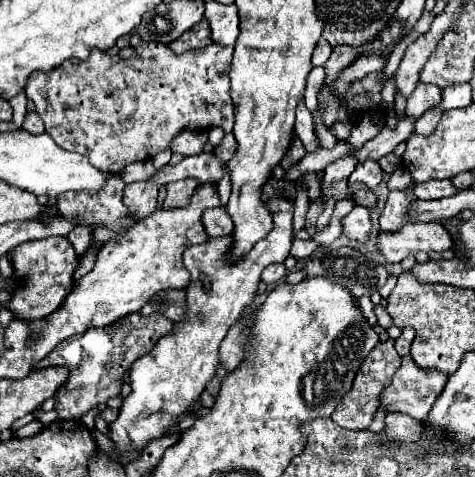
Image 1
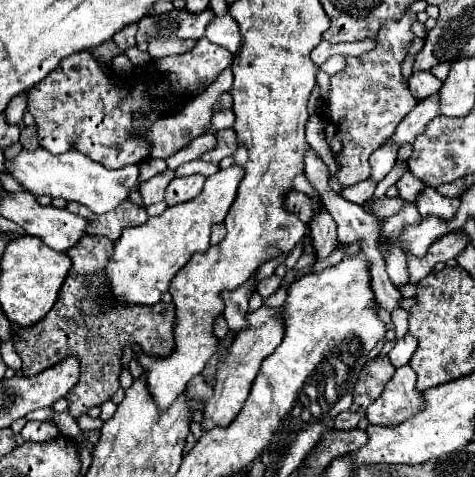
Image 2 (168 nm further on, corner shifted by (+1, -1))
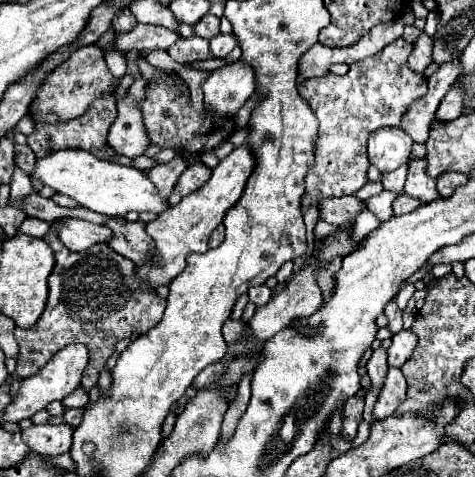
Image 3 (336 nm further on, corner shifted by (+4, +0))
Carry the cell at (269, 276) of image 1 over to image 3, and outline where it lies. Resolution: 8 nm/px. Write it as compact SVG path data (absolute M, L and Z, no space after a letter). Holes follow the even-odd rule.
M261 284L261 286L253 286L253 290L249 290L249 300L255 304L255 306L263 306L271 300L271 290L267 284Z

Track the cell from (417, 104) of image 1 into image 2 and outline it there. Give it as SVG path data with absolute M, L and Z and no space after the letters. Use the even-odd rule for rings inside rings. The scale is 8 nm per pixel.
M414 71L408 79L408 87L416 95L416 99L424 99L436 93L442 87L442 81L438 81L430 71Z

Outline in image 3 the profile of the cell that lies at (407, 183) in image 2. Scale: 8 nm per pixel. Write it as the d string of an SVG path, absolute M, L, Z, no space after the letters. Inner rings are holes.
M407 164L405 166L399 166L393 172L385 172L383 178L381 178L381 182L383 182L383 188L385 190L401 194L403 192L403 186L405 186L405 178L407 178Z

